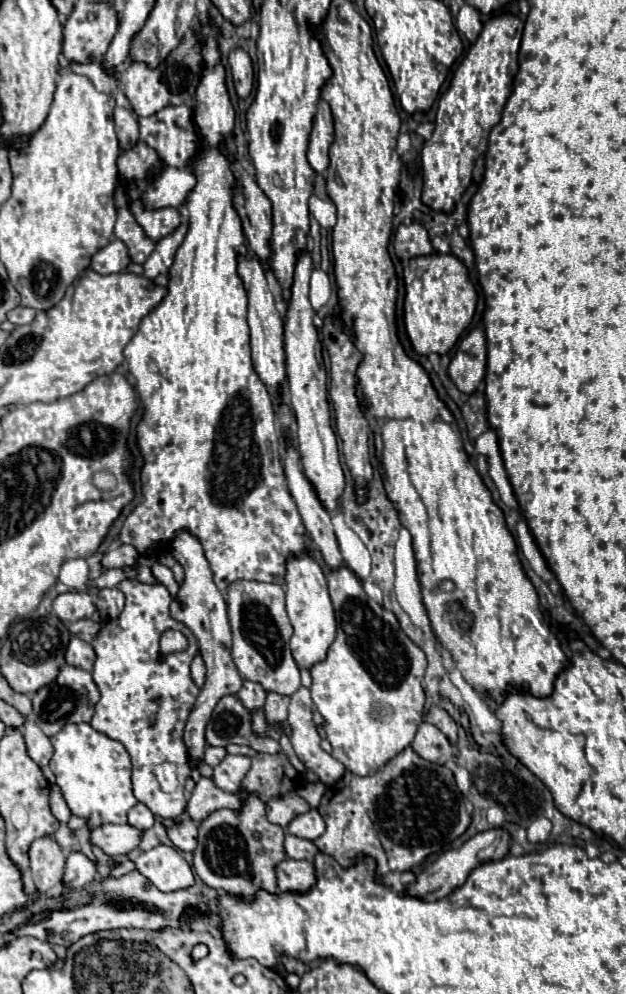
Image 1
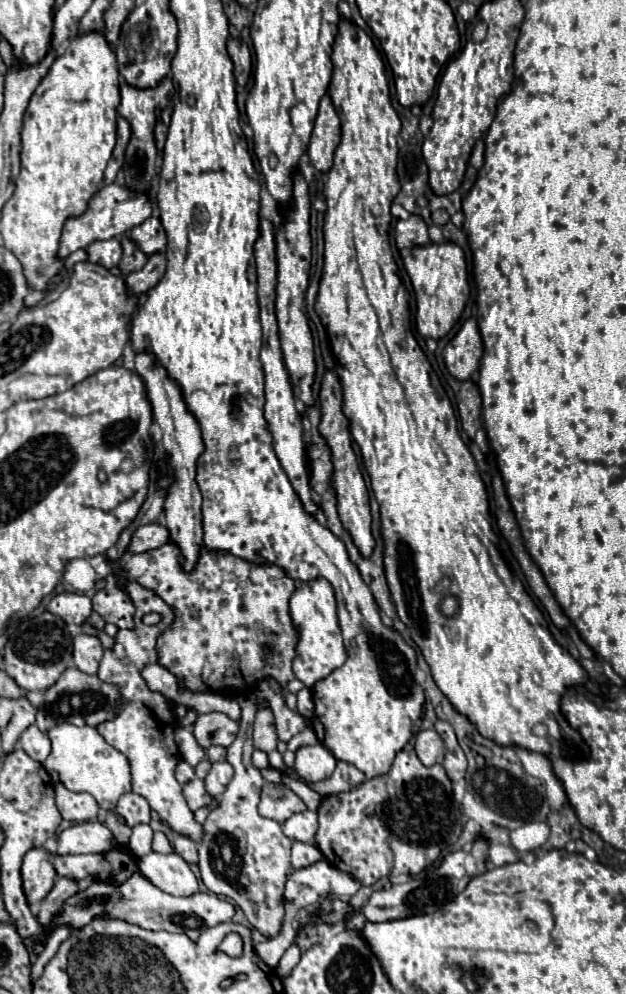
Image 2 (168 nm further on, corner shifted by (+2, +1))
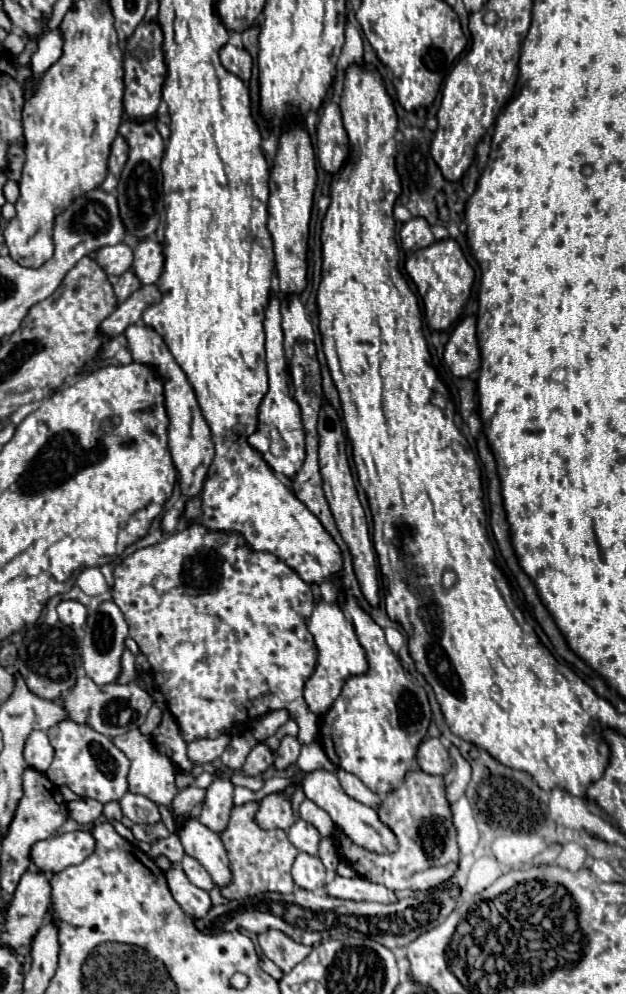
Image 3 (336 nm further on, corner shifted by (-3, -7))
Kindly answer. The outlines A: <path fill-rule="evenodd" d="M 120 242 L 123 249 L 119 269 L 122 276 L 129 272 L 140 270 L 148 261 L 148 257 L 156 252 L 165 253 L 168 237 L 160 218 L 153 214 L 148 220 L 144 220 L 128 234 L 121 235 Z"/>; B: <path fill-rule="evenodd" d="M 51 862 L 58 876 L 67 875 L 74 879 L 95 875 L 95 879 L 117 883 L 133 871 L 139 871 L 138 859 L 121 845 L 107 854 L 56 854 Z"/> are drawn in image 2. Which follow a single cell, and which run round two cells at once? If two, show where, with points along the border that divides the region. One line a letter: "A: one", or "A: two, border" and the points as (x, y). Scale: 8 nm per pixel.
A: two, border (128, 234), (137, 245), (148, 256)
B: one

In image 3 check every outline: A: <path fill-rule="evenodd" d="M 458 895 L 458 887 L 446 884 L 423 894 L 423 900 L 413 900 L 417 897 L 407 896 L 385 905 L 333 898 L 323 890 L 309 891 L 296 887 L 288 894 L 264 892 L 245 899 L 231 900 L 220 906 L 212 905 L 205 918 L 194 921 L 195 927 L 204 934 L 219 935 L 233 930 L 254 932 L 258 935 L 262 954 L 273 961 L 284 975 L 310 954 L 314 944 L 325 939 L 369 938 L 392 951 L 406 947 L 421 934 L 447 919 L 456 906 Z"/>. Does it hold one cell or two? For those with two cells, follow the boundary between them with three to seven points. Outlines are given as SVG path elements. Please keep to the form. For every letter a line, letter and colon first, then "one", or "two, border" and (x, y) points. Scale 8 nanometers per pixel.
A: two, border (258, 935), (264, 931), (275, 929), (288, 935), (294, 941), (311, 947)

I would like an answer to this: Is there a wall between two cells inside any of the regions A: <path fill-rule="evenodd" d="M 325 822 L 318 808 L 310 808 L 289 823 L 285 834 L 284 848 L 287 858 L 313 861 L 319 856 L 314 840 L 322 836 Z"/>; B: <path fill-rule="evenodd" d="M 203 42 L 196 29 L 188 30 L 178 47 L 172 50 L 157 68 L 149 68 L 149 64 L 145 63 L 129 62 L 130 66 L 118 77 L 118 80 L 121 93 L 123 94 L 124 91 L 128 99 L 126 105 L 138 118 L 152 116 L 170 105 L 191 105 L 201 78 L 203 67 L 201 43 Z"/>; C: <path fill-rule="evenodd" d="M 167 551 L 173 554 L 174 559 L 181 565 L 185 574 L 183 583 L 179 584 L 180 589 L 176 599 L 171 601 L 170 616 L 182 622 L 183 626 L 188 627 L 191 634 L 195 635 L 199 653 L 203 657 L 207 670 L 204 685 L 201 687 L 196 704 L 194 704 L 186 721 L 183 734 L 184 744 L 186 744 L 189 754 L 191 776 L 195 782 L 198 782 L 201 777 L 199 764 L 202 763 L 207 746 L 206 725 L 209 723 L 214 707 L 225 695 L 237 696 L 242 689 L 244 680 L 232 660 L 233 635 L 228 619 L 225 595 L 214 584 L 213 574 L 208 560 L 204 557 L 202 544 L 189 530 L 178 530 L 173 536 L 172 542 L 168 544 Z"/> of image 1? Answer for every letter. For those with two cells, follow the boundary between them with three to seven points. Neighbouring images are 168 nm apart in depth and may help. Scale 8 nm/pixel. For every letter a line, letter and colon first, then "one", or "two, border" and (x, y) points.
A: two, border (286, 832), (288, 831), (291, 834), (307, 838), (313, 842)
B: one
C: one

